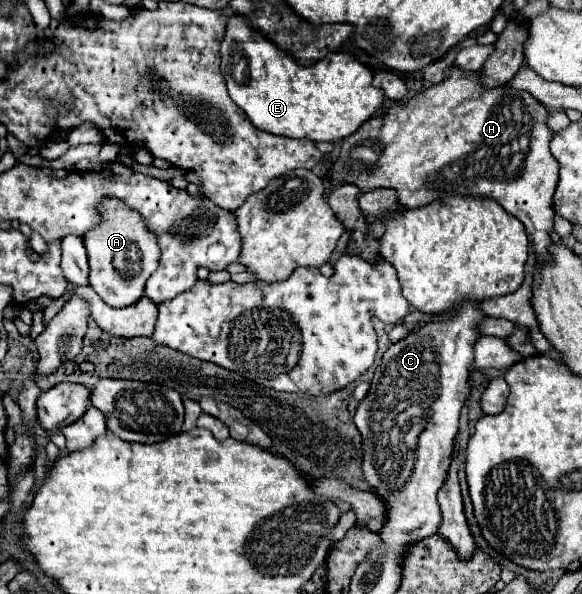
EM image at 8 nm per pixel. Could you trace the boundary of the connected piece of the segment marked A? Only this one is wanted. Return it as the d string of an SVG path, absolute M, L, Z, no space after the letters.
M107 201L107 205L103 205L103 217L103 225L99 225L95 233L83 237L91 267L89 285L109 307L129 307L143 297L145 283L157 269L161 255L159 245L155 235L143 225L143 219L133 209L127 209L127 205Z

